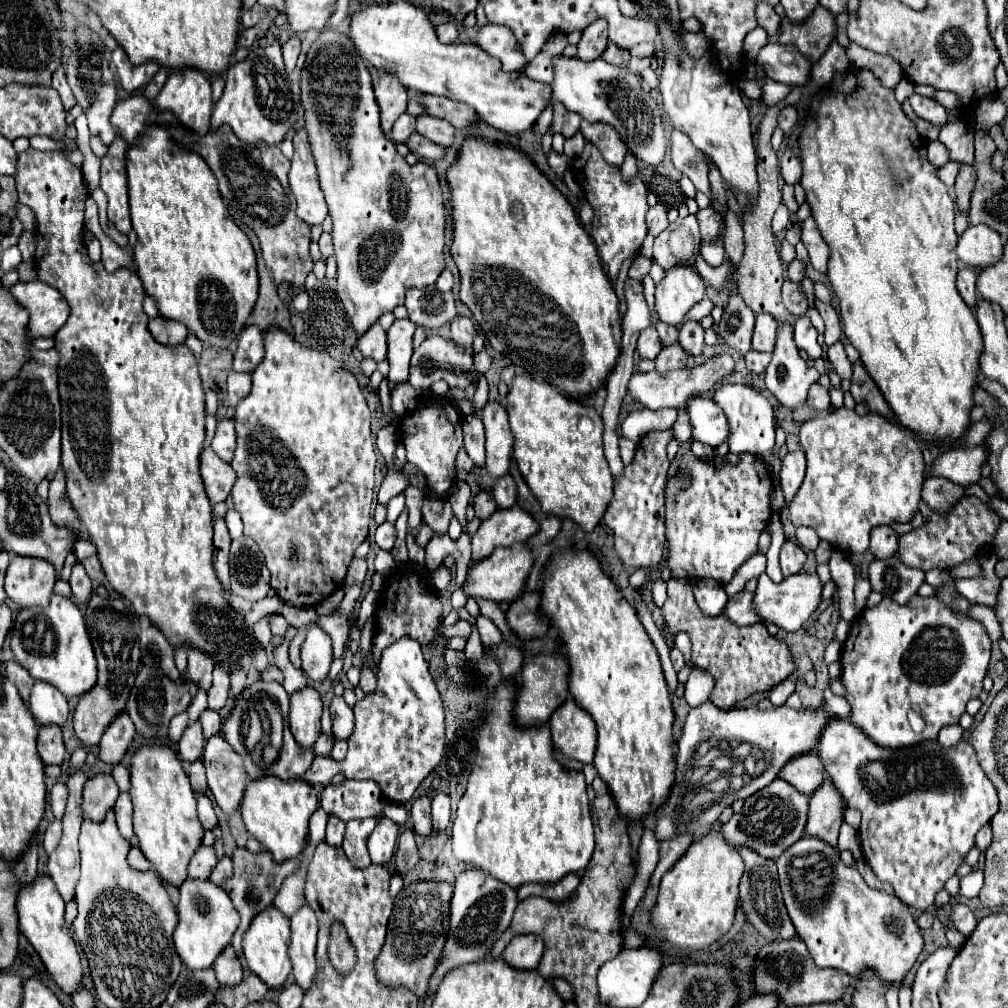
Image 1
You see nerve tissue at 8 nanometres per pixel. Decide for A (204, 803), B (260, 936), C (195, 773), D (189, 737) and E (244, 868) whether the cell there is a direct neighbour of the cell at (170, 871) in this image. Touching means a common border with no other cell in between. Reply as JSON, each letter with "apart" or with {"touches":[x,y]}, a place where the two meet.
{"A":{"touches":[197,812]},"B":"apart","C":{"touches":[189,781]},"D":{"touches":[180,757]},"E":"apart"}

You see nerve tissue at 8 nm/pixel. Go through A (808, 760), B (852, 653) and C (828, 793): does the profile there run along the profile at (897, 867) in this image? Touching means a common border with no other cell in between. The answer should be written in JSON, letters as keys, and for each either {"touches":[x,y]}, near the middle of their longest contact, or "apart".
{"A":{"touches":[821,762]},"B":{"touches":[879,745]},"C":{"touches":[839,792]}}

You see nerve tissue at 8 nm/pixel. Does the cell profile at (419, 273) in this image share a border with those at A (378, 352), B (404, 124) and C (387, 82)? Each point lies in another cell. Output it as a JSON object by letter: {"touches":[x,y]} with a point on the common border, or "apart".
{"A":{"touches":[367,329]},"B":{"touches":[391,140]},"C":{"touches":[376,102]}}

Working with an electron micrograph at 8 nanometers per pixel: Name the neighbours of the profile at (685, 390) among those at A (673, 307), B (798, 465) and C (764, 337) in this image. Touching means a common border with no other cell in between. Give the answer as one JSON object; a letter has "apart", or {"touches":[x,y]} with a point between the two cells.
{"A":"apart","B":"apart","C":"apart"}

